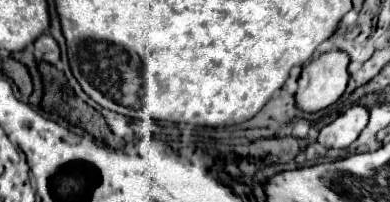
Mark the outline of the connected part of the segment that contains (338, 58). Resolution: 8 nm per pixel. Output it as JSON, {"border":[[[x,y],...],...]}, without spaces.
{"border":[[[327,51],[309,61],[299,77],[297,105],[307,113],[315,113],[335,103],[347,87],[347,65],[349,55],[345,51]]]}

